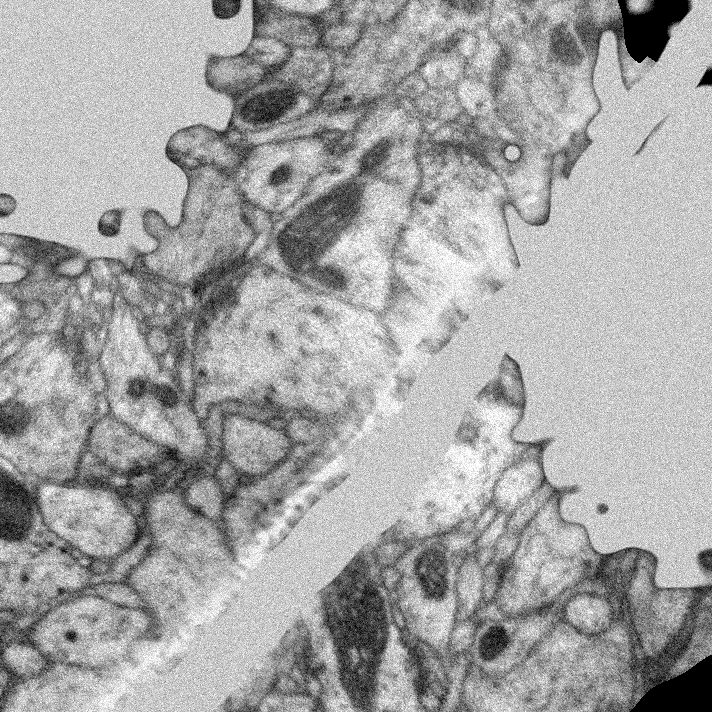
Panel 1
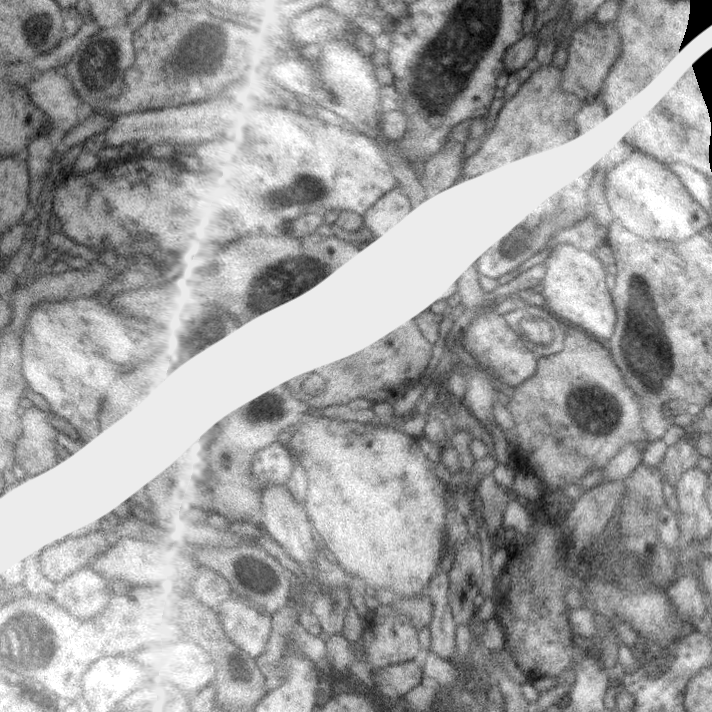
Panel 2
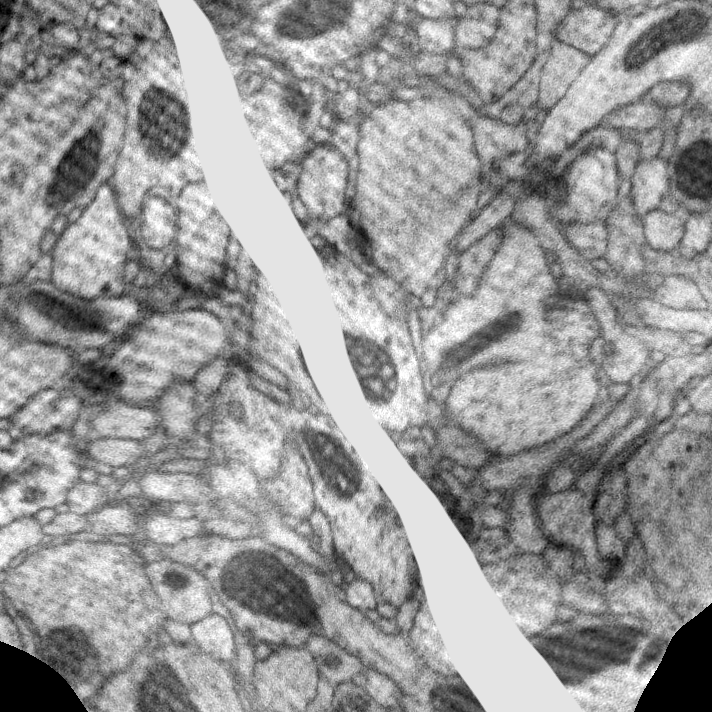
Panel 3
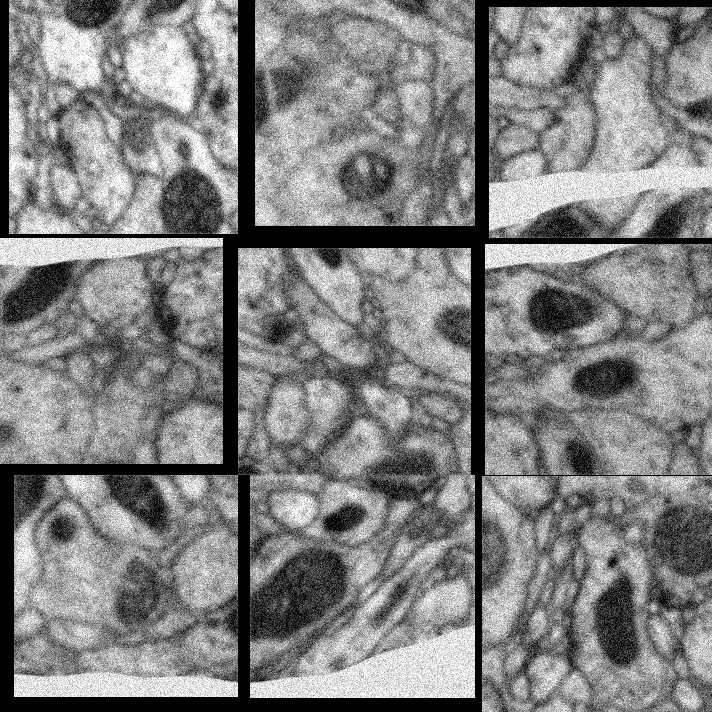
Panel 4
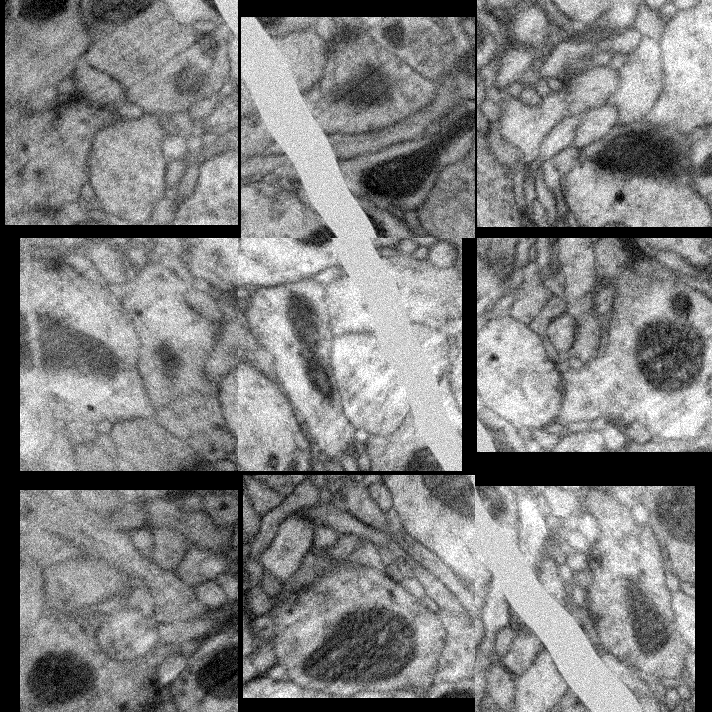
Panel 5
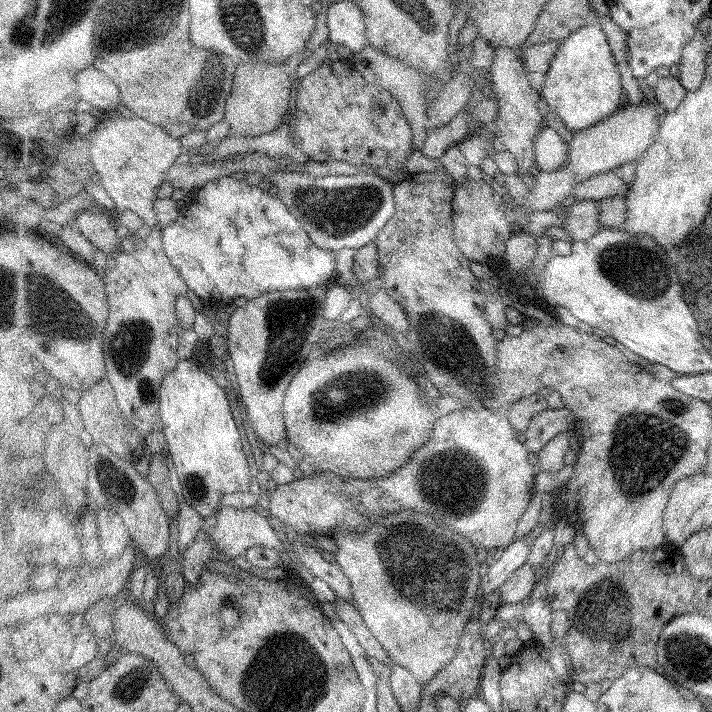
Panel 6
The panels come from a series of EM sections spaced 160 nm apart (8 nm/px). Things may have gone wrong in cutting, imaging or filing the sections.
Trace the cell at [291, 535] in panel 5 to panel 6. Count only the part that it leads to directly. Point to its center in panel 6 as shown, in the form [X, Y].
[235, 531]

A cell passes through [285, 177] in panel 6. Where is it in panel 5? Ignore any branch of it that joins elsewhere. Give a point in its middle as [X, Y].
[401, 179]

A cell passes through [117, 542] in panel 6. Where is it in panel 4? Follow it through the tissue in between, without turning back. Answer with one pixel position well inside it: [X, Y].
[418, 100]

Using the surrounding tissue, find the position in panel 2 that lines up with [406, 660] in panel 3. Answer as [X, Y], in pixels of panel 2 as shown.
[21, 137]

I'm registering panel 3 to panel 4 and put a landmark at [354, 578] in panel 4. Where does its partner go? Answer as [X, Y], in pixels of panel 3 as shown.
[233, 548]

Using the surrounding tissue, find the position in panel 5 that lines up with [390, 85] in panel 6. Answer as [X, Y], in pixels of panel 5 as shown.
[410, 56]

